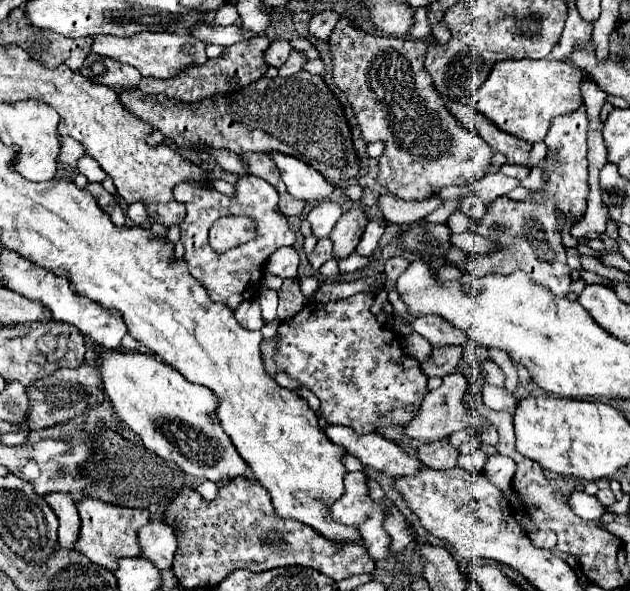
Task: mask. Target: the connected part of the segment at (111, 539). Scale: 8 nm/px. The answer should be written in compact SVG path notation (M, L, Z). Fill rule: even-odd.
M80 497L76 507L82 519L82 527L74 549L84 553L92 563L104 569L116 571L120 557L136 557L136 553L140 553L140 547L136 545L136 533L140 527L144 527L150 521L148 511L128 509L128 507L104 503L100 499L90 499L90 497Z

